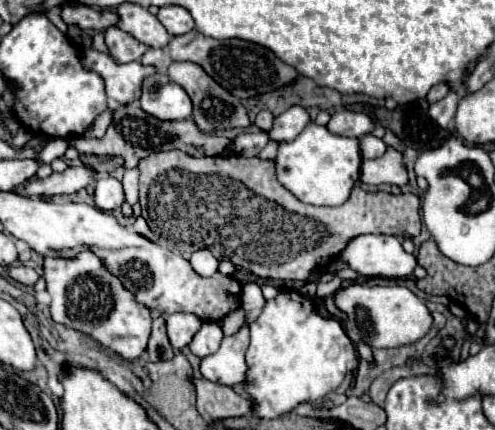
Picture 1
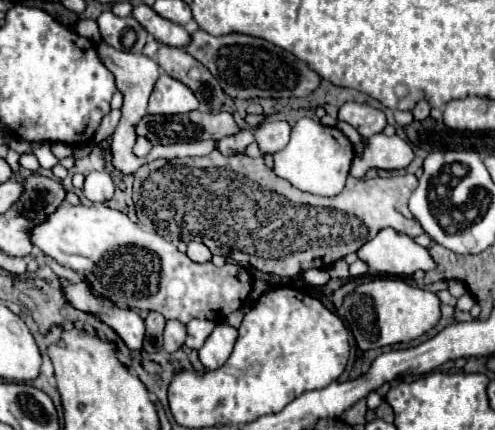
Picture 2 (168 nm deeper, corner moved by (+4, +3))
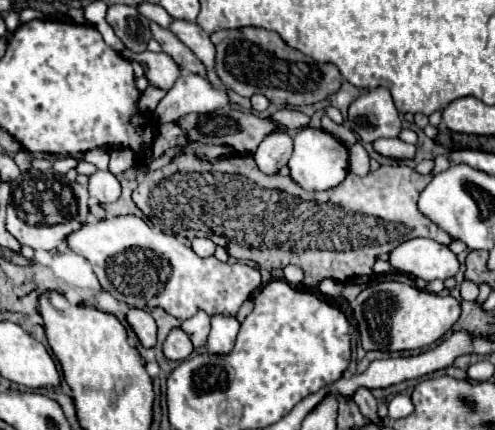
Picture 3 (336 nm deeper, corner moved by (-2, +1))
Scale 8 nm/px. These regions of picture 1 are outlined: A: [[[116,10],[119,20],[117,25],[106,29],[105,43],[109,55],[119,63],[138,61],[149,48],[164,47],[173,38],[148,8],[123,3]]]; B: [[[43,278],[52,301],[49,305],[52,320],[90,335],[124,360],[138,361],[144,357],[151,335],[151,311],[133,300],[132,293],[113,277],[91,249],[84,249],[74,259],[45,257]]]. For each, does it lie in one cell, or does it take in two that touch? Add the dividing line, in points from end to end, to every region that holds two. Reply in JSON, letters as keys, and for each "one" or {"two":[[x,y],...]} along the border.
{"A":{"two":[[116,26],[130,32],[149,47]]},"B":"one"}

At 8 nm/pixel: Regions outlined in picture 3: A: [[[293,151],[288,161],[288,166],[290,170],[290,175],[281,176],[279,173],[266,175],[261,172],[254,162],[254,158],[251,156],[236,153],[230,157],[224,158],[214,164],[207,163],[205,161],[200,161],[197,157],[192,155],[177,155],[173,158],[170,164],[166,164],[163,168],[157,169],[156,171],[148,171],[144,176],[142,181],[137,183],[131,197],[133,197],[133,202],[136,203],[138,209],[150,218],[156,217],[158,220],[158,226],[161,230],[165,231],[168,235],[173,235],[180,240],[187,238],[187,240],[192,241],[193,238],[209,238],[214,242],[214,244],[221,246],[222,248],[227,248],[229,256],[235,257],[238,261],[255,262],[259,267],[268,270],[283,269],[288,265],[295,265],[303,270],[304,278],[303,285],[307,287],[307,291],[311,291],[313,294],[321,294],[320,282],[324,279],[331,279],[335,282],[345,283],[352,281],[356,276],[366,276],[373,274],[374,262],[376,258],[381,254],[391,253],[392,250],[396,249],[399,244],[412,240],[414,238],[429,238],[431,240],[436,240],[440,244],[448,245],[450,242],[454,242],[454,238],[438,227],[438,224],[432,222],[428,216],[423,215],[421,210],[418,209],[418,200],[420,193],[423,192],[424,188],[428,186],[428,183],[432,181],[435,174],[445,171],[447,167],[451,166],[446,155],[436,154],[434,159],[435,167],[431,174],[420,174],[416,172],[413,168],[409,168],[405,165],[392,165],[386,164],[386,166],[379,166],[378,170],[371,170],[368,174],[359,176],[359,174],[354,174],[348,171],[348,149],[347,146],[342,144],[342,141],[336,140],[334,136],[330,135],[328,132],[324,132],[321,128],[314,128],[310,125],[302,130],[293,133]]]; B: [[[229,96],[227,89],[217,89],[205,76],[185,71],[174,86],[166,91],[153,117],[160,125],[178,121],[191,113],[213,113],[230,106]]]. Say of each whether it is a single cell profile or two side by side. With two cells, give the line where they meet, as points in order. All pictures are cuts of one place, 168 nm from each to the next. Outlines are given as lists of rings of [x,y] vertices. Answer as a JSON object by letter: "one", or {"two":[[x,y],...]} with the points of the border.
{"A":{"two":[[349,171],[337,186],[314,191],[305,189],[289,176]]},"B":"one"}

